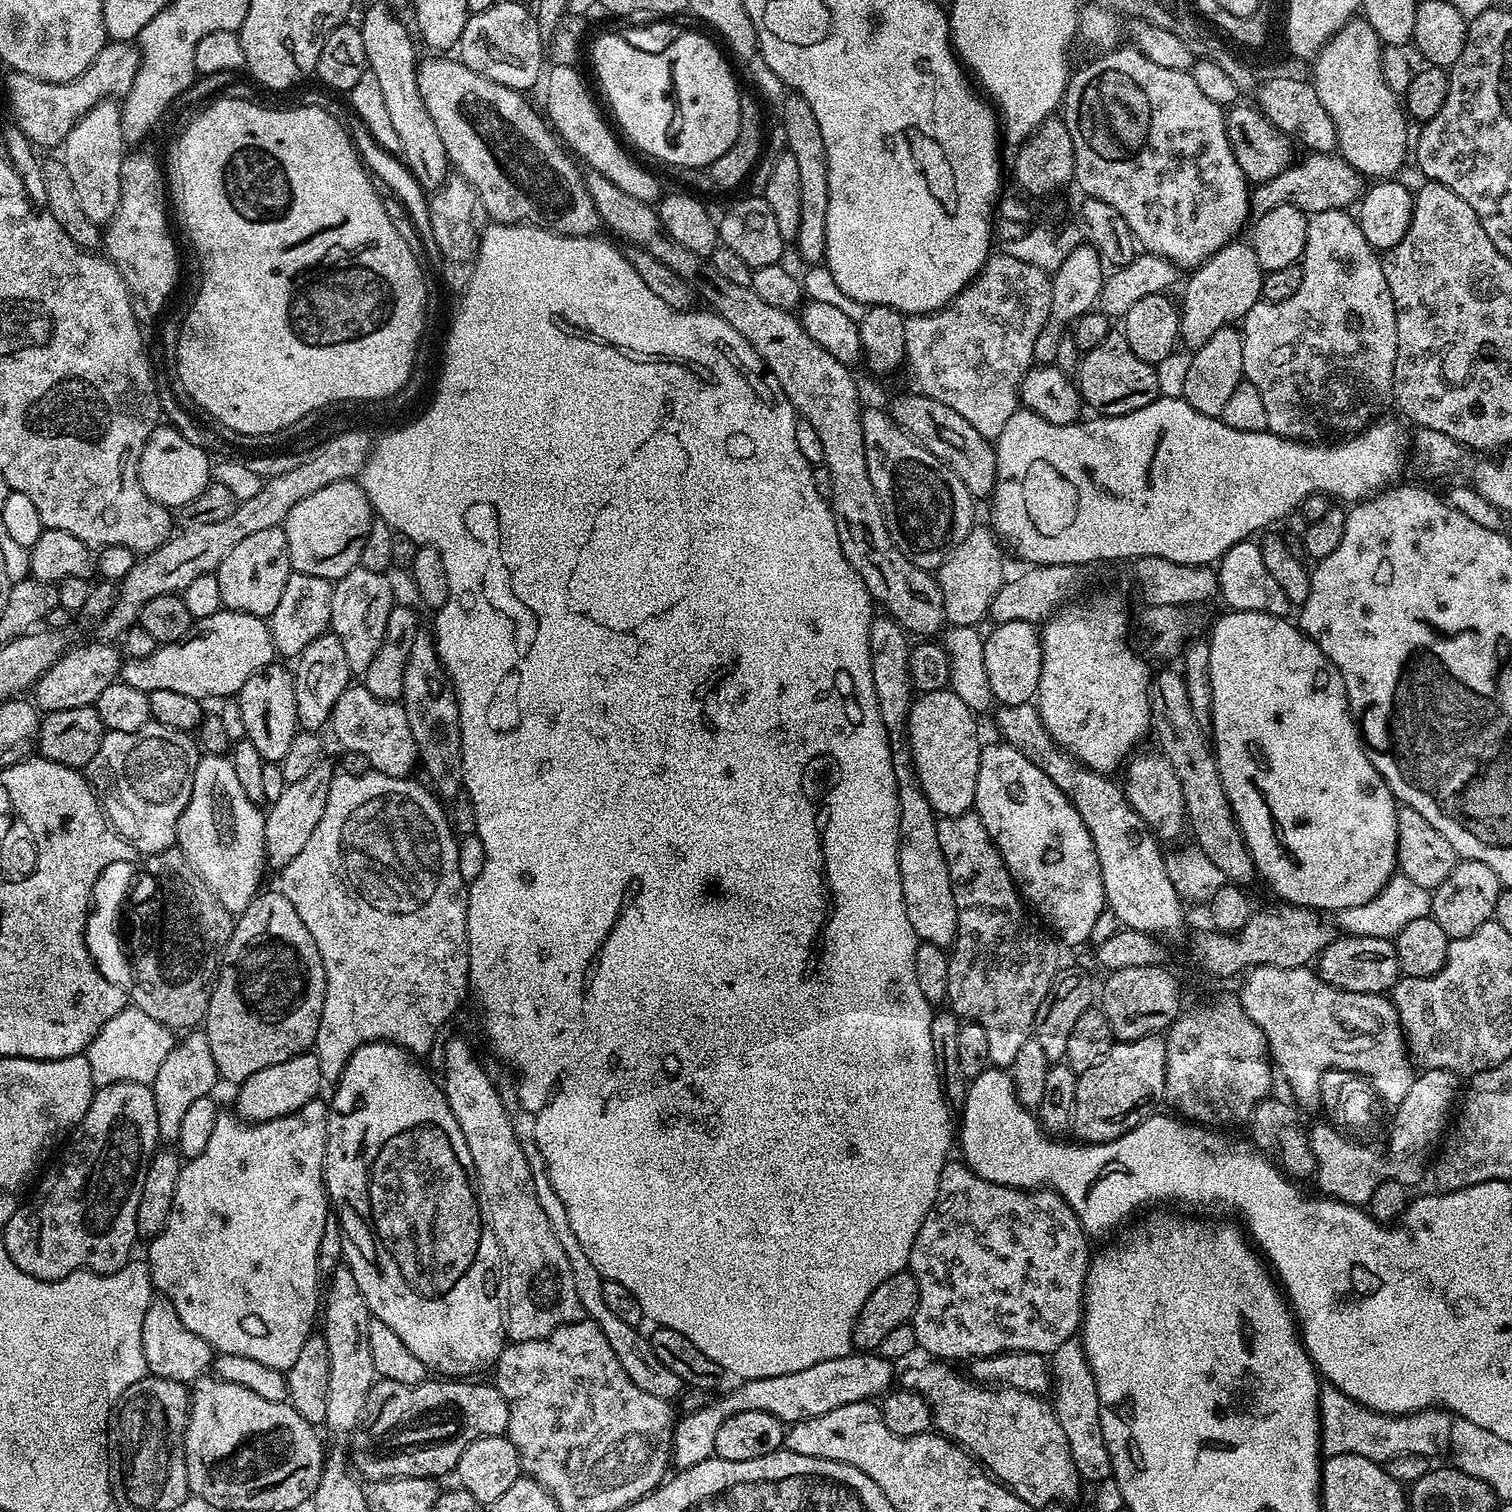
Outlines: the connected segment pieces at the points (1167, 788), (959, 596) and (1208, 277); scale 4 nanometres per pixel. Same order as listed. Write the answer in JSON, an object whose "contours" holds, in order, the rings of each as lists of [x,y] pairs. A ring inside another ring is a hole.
{"contours":[[[[1140,750],[1127,761],[1123,772],[1124,796],[1133,810],[1142,818],[1142,822],[1146,822],[1153,833],[1164,842],[1165,840],[1175,841],[1180,838],[1175,838],[1175,836],[1180,836],[1183,832],[1185,835],[1186,817],[1182,798],[1182,782],[1178,782],[1178,774],[1174,774],[1174,766],[1170,766],[1168,759],[1156,750],[1152,752]]],[[[973,527],[972,533],[957,548],[951,549],[945,555],[935,573],[936,584],[940,587],[944,603],[944,619],[949,625],[979,625],[979,620],[991,609],[994,594],[998,594],[998,590],[1004,585],[1005,553],[995,535],[987,527],[984,528]]],[[[1233,242],[1218,250],[1189,275],[1192,277],[1184,288],[1184,297],[1178,300],[1180,340],[1185,349],[1201,348],[1206,342],[1210,342],[1211,335],[1235,325],[1245,312],[1261,303],[1260,287],[1264,281],[1264,272],[1258,266],[1258,258],[1251,243],[1240,243]]]]}

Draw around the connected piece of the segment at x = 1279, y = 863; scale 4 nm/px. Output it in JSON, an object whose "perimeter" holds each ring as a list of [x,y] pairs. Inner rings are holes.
{"perimeter":[[[1228,610],[1225,613],[1225,616],[1221,620],[1219,617],[1210,629],[1210,686],[1212,687],[1210,740],[1214,745],[1218,774],[1222,778],[1226,798],[1230,802],[1240,833],[1244,835],[1245,846],[1253,858],[1259,879],[1264,879],[1280,895],[1279,899],[1283,903],[1297,904],[1299,908],[1339,910],[1350,906],[1362,906],[1362,902],[1370,902],[1370,898],[1378,895],[1386,886],[1388,879],[1397,871],[1398,801],[1370,762],[1361,729],[1348,706],[1348,691],[1342,674],[1306,633],[1301,632],[1293,621],[1291,624],[1291,619],[1261,612]]]}

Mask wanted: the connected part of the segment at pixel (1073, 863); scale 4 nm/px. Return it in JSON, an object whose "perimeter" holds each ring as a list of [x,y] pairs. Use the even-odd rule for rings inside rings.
{"perimeter":[[[1003,742],[985,743],[978,762],[974,811],[1000,851],[1021,897],[1036,907],[1035,915],[1041,916],[1061,945],[1087,945],[1094,921],[1106,910],[1102,870],[1090,830],[1066,794],[1017,748]]]}

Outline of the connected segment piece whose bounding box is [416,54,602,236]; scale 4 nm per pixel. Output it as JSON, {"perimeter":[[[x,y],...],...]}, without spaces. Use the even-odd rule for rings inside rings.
{"perimeter":[[[436,54],[433,60],[419,61],[416,69],[418,78],[418,90],[422,94],[422,102],[426,102],[426,110],[430,110],[430,118],[434,118],[434,126],[438,126],[438,134],[442,134],[442,143],[446,145],[449,165],[466,180],[480,195],[485,204],[485,212],[489,221],[498,224],[531,224],[533,228],[544,228],[547,232],[556,232],[559,236],[591,236],[601,231],[600,215],[594,206],[594,198],[590,198],[588,187],[584,185],[585,173],[576,169],[577,161],[570,155],[567,147],[558,139],[552,131],[547,119],[540,116],[528,105],[528,96],[518,92],[514,88],[507,88],[474,70],[470,70],[459,59],[443,60],[443,55]]]}

